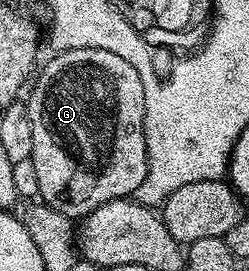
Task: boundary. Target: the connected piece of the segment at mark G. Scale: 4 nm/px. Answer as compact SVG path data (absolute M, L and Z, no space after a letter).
M74 47L71 51L60 51L52 54L52 59L42 67L34 80L35 88L31 96L25 99L29 122L33 124L33 170L37 173L37 189L39 199L48 203L51 211L59 211L68 217L82 217L93 209L108 203L110 199L125 199L134 196L135 190L142 185L147 176L147 145L145 143L145 85L141 85L141 77L137 77L137 69L129 65L129 61L117 57L117 53L109 53L105 49L85 49Z

